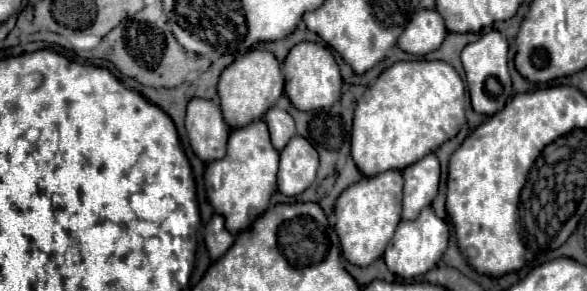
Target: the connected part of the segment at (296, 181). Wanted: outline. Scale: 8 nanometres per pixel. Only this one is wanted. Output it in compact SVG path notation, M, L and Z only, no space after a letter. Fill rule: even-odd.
M293 137L289 145L281 151L281 165L279 165L279 191L287 197L295 197L303 193L313 181L319 167L319 155L315 147L303 139Z

